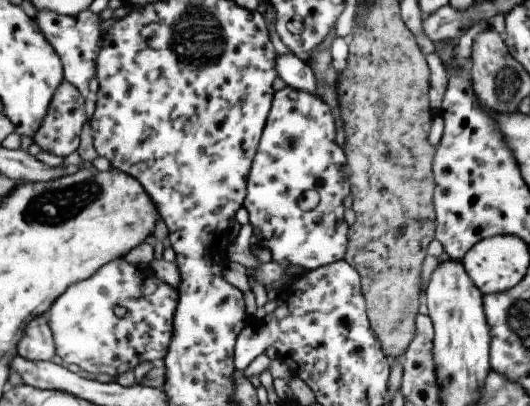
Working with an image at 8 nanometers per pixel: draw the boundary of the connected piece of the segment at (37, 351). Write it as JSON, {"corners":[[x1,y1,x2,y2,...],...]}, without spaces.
{"corners":[[46,315,28,322,24,336,18,344,17,354,30,362,46,362,54,358,55,344]]}

